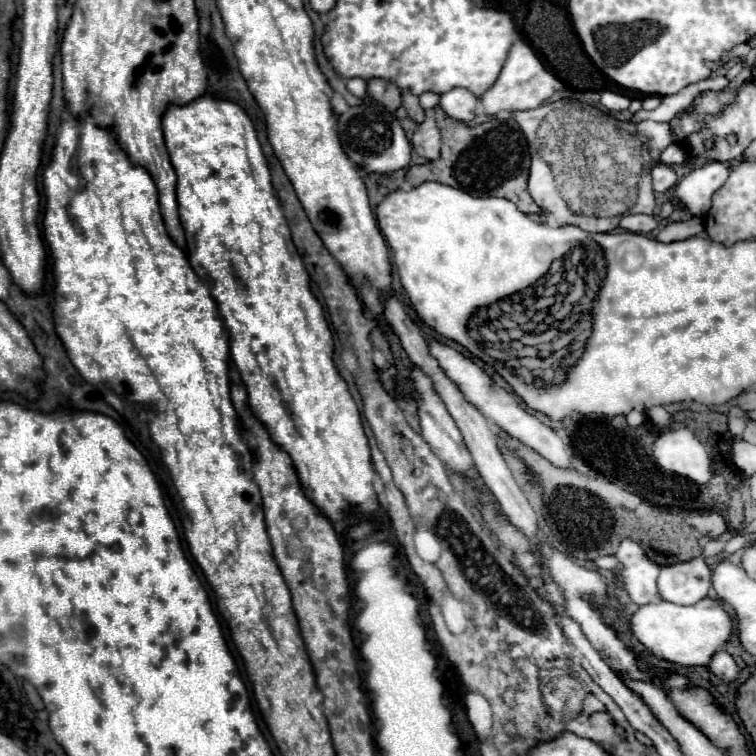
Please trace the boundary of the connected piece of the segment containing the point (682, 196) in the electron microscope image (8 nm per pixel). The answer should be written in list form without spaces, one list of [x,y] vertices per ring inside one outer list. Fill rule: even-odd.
[[[706,162],[700,168],[694,168],[684,176],[676,186],[678,200],[694,214],[702,216],[710,210],[710,196],[726,182],[728,164],[724,162]]]

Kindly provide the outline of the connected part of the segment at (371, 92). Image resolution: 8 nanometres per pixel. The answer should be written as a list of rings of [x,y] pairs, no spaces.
[[[370,78],[368,80],[368,96],[378,100],[386,110],[394,112],[402,104],[400,88],[384,78]]]

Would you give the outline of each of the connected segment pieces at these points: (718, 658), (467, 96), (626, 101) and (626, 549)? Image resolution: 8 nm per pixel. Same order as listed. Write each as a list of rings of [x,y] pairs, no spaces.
[[[724,650],[716,652],[708,664],[708,668],[712,670],[712,674],[716,674],[718,678],[722,678],[724,682],[732,682],[738,676],[738,666],[732,660],[732,656]]]
[[[452,88],[450,92],[440,96],[440,106],[454,120],[474,120],[474,112],[478,108],[478,96],[466,88]]]
[[[606,90],[600,98],[600,104],[608,110],[608,112],[620,112],[620,110],[626,110],[630,106],[630,98],[624,96],[624,94],[616,94],[616,92],[610,92]]]
[[[626,538],[620,542],[614,556],[622,564],[622,582],[630,600],[638,606],[654,602],[658,598],[656,580],[660,566],[644,554],[644,546]]]

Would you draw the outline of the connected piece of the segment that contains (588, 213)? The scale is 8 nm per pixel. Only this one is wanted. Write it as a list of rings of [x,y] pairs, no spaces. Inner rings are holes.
[[[576,100],[542,104],[534,110],[518,112],[514,118],[524,130],[532,154],[528,192],[534,202],[544,208],[548,226],[560,228],[572,224],[586,232],[612,232],[618,228],[620,218],[630,212],[654,214],[654,188],[650,184],[650,174],[644,174],[644,168],[648,170],[660,162],[660,152],[672,144],[666,122],[652,122],[652,130],[644,136],[648,144],[644,154],[644,142],[638,132],[640,124],[618,124],[616,118],[608,116],[596,106]],[[630,188],[632,192],[636,188],[636,196],[626,194]]]

